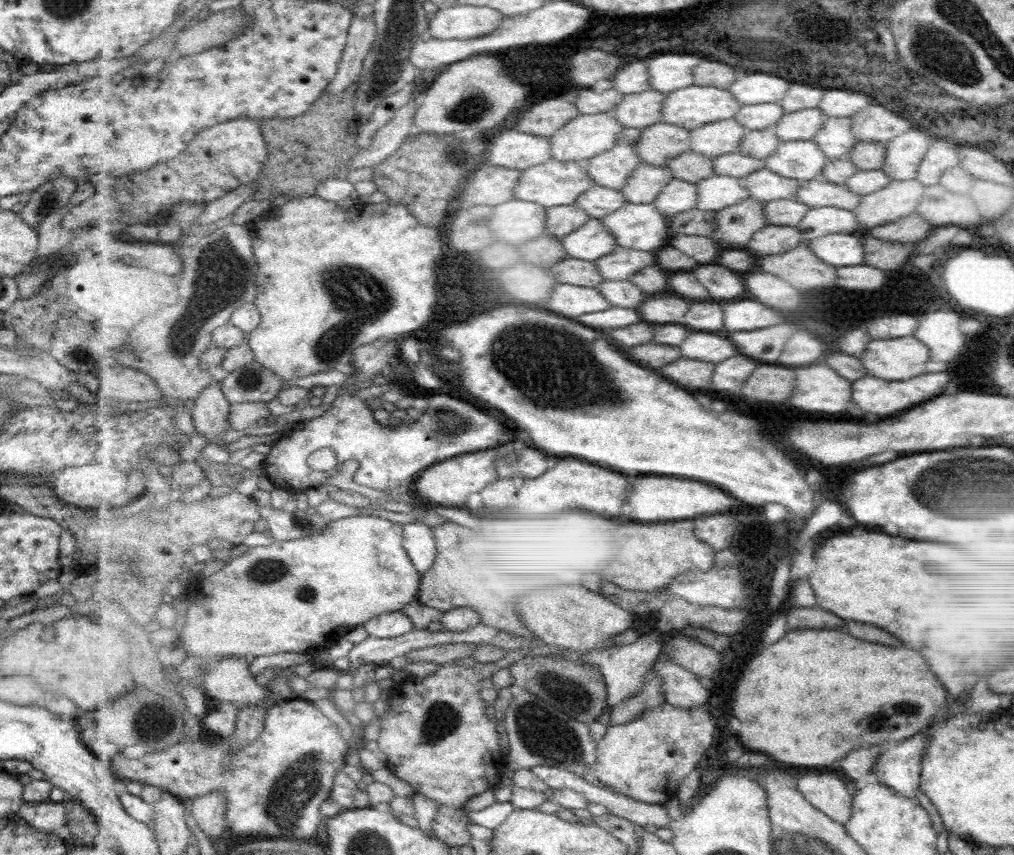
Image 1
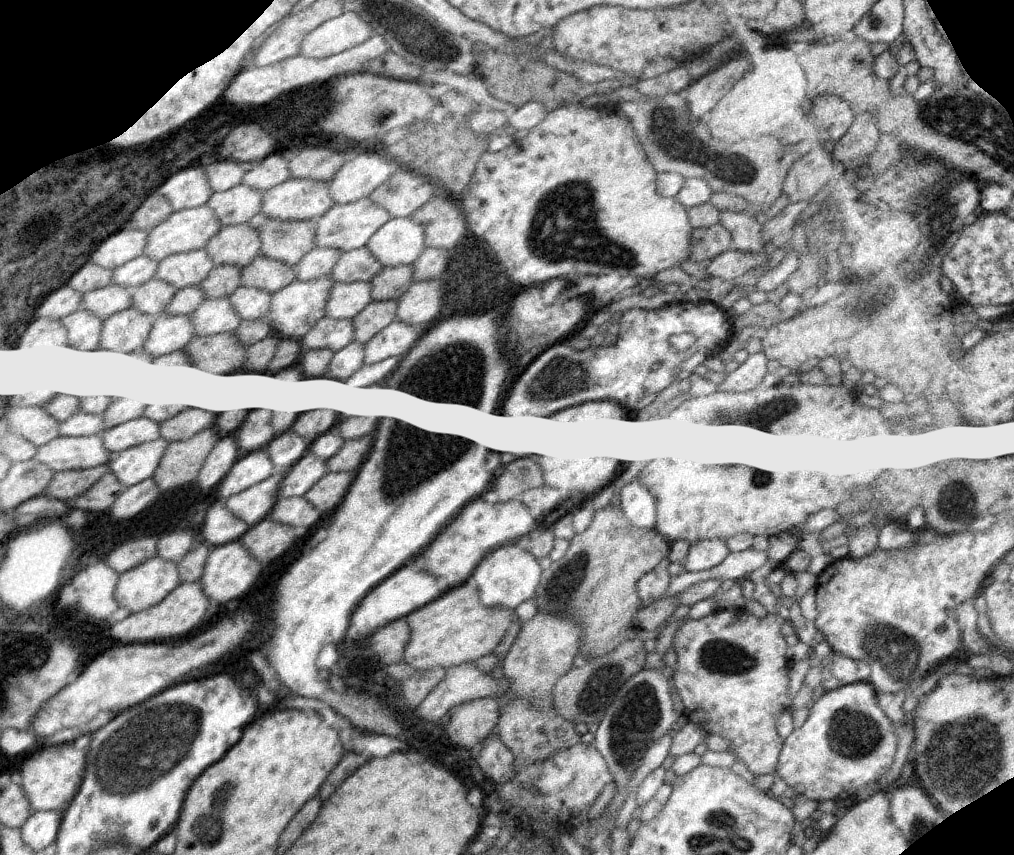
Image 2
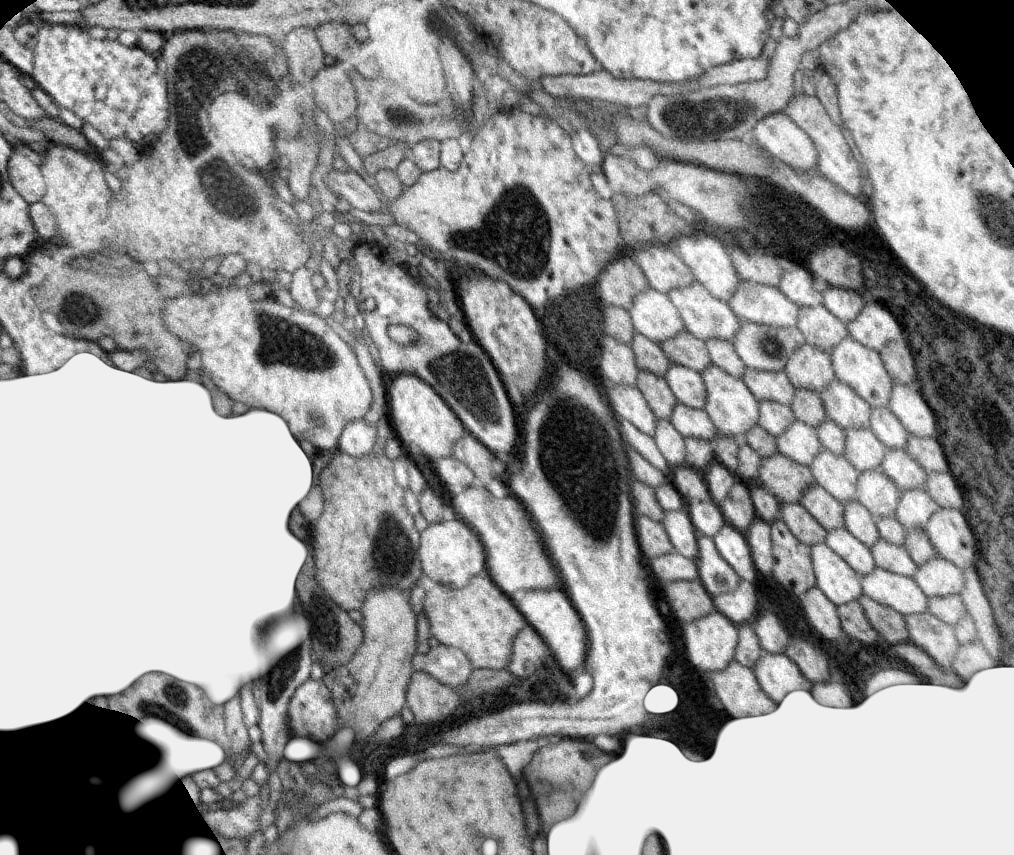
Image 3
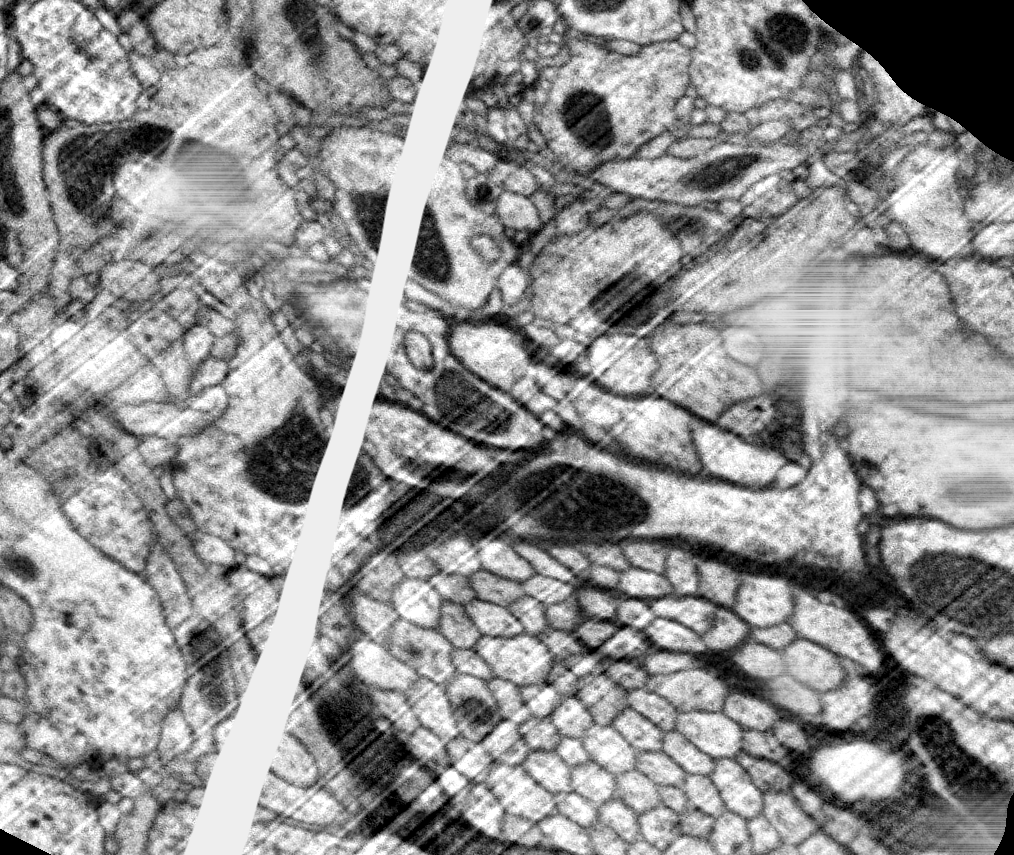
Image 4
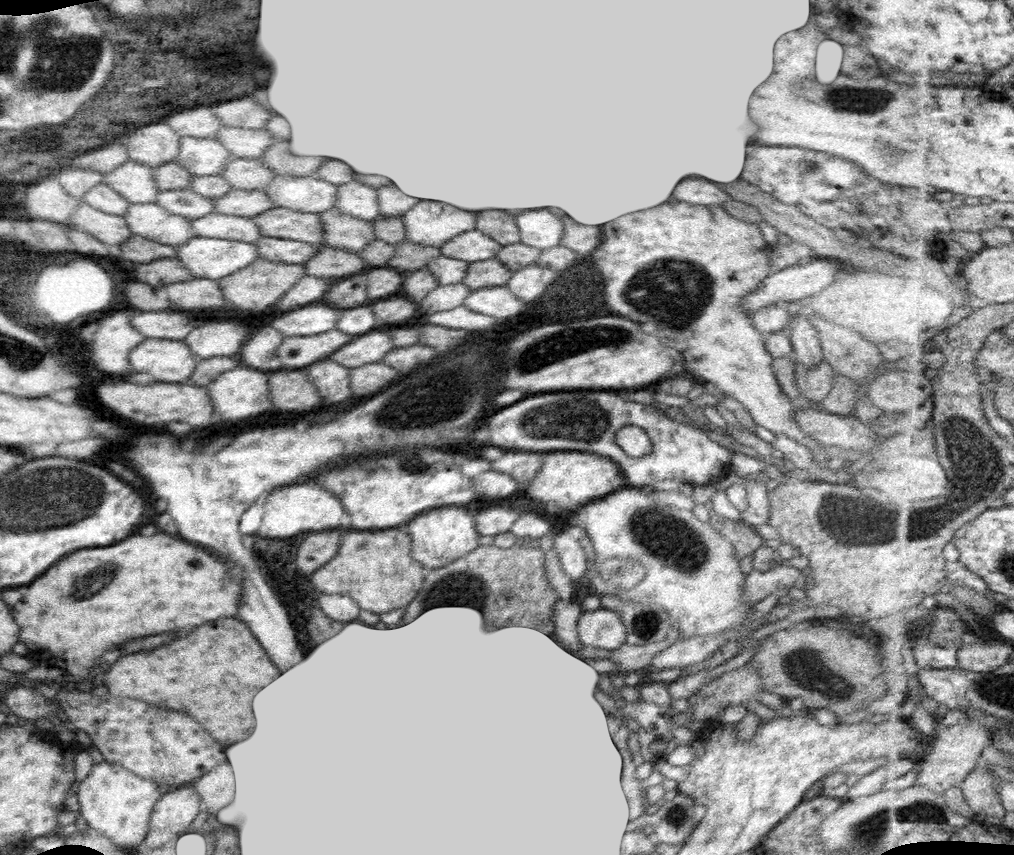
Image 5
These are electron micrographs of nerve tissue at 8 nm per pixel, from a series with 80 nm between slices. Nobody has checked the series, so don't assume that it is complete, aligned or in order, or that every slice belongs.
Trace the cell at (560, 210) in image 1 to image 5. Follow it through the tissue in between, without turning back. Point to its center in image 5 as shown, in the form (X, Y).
(501, 227)

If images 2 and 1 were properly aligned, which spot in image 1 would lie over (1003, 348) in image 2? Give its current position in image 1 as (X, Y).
(50, 634)

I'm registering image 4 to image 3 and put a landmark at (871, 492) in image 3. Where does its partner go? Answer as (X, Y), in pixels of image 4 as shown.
(641, 789)

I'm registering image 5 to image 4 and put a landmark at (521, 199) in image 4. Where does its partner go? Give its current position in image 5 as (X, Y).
(606, 644)

